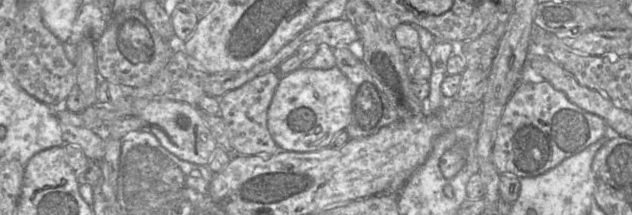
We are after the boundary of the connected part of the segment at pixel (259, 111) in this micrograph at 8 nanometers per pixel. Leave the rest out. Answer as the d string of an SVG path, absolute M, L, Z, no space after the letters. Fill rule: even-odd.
M276 71L265 72L219 98L220 116L229 130L234 153L271 155L279 150L268 129L267 113L280 77Z

